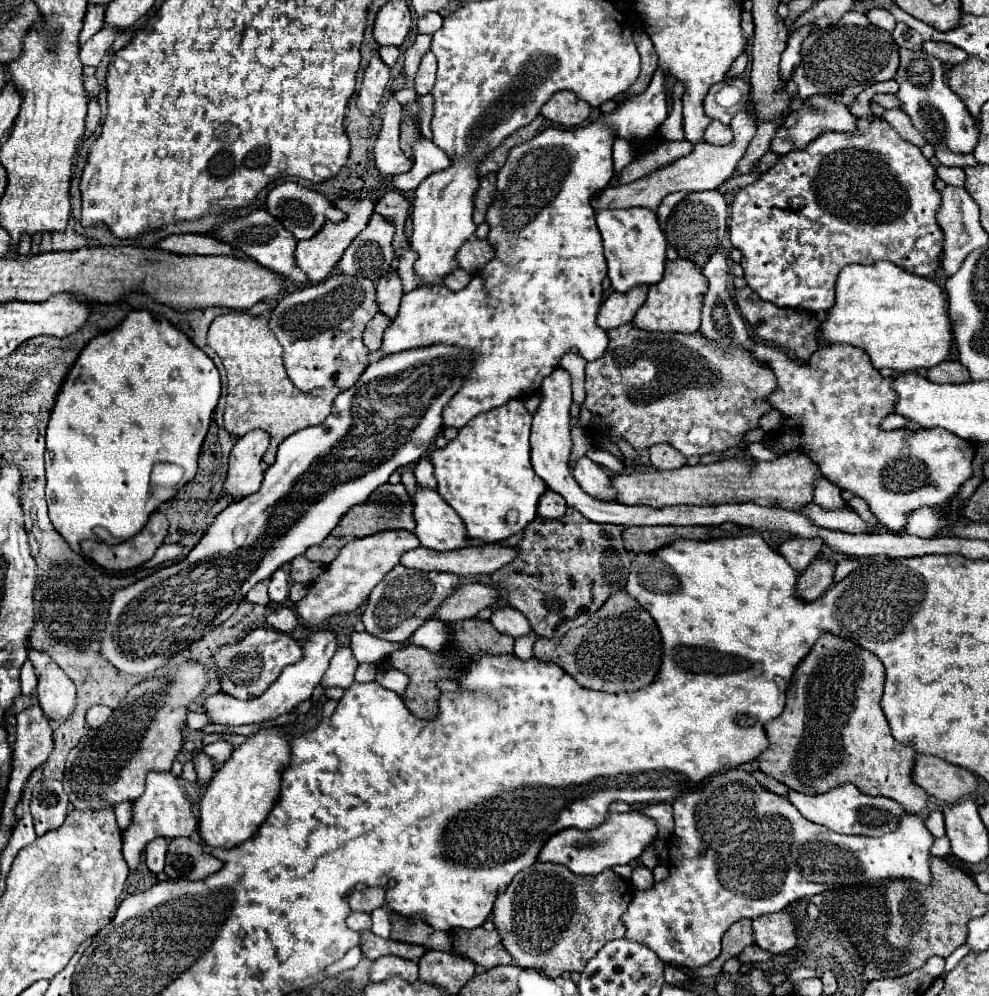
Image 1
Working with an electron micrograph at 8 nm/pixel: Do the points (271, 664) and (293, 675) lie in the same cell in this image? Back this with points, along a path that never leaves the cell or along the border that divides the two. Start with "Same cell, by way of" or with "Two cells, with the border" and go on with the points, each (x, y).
Two cells, with the border (252, 699), (261, 696), (276, 681), (276, 678), (279, 678), (279, 675), (286, 669), (286, 666), (300, 662), (301, 657), (303, 657), (302, 640)

